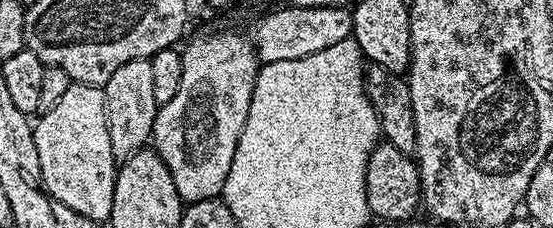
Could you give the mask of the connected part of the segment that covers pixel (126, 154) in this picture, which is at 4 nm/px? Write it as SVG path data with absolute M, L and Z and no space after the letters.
M137 59L128 61L128 65L120 65L120 69L116 69L116 73L112 73L112 77L104 85L104 90L112 153L115 160L129 161L151 142L154 119L158 116L160 106L156 97L152 97L152 65L149 59Z

